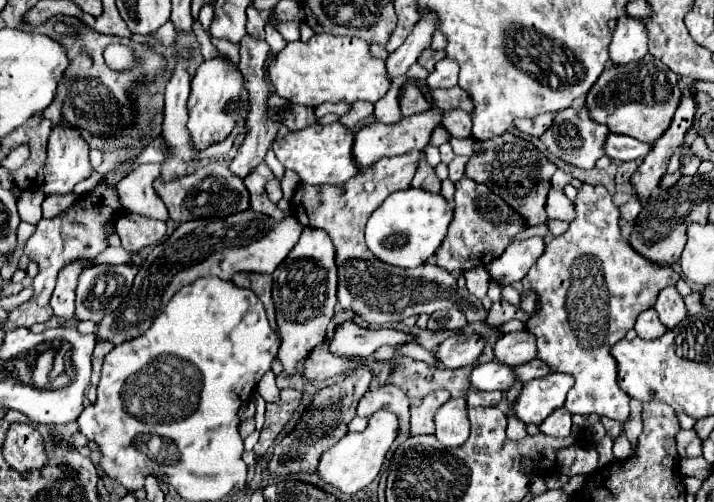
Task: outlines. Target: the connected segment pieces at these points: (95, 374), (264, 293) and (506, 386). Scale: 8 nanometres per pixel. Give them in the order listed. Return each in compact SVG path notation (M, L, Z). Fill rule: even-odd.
M100 342L96 348L94 348L92 355L92 375L91 375L91 384L96 386L99 383L102 369L102 360L104 356L114 348L114 344L110 342Z
M250 274L250 290L256 292L256 296L262 300L264 308L266 308L266 314L268 314L268 320L272 324L274 330L278 330L276 326L276 318L274 318L274 304L272 304L272 276L268 274Z
M496 360L478 364L468 376L470 388L472 390L482 390L482 392L492 392L492 390L510 390L514 384L514 370L508 368L506 364L500 364Z

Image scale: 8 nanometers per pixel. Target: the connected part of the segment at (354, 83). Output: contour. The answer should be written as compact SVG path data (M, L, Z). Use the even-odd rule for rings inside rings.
M314 34L308 42L288 42L270 62L268 76L274 92L290 104L320 106L322 102L378 102L388 92L386 64L370 56L368 42L348 36Z

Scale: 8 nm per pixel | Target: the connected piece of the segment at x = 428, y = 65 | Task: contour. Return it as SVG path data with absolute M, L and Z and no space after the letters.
M430 46L420 54L420 58L418 58L418 64L420 66L424 66L428 72L434 72L434 64L438 62L438 60L442 60L446 56L446 52L444 50L432 50Z

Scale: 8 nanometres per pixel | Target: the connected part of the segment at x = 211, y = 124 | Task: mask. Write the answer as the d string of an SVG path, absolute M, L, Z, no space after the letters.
M212 58L202 62L192 78L192 92L188 100L188 132L196 150L206 150L214 142L226 140L234 130L236 120L248 116L248 92L244 90L244 78L232 62Z

